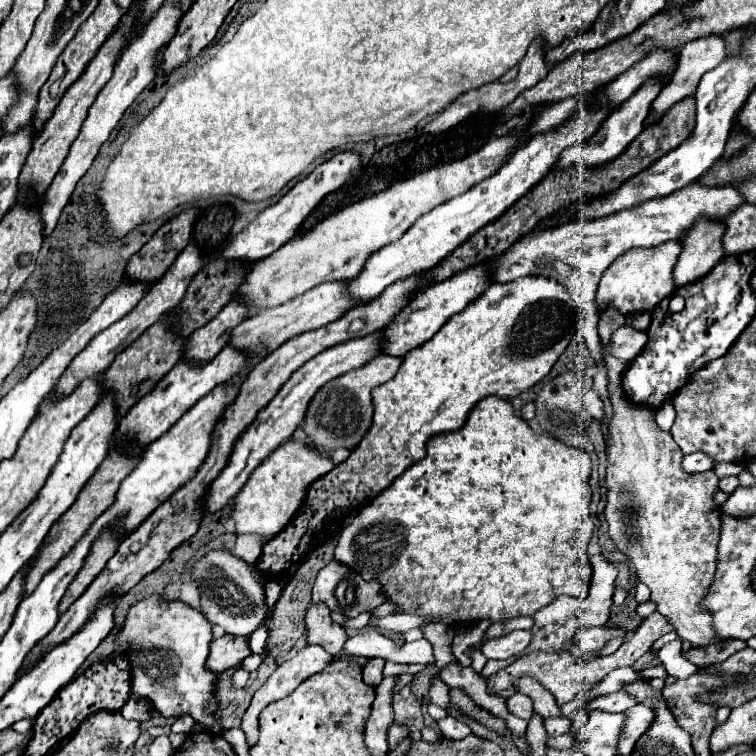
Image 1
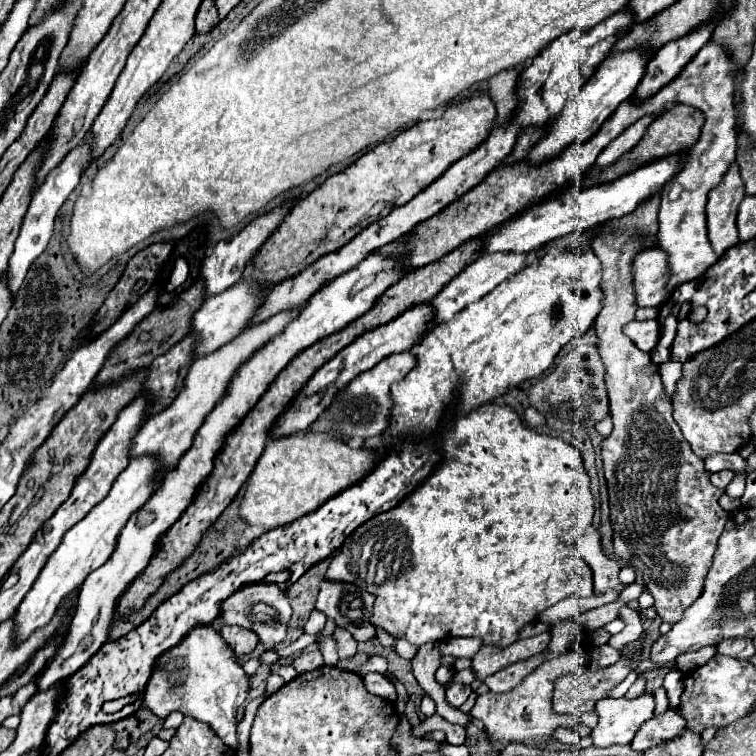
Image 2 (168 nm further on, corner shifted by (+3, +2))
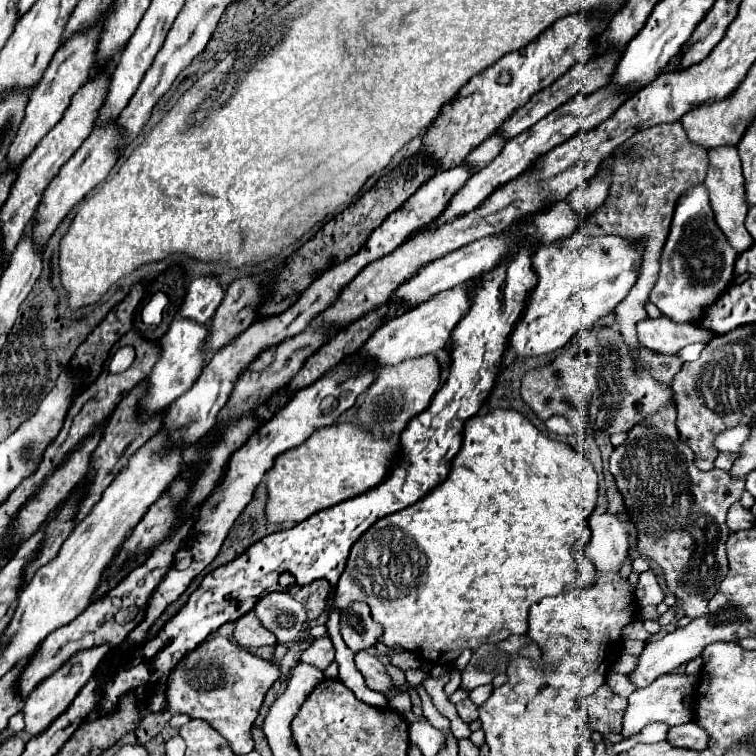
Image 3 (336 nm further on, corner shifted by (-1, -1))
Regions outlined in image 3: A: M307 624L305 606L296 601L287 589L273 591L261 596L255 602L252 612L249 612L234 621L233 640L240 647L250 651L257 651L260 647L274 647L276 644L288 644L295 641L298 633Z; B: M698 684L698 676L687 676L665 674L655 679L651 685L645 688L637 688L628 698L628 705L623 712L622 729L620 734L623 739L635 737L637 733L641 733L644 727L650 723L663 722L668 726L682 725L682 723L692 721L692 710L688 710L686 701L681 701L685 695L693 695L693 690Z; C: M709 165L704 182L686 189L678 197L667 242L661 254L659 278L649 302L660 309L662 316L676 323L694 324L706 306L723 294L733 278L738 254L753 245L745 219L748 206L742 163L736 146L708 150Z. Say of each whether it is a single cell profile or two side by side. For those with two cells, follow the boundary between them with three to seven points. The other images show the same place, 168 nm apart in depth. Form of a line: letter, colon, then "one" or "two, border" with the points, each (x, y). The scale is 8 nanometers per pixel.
A: two, border (253, 611), (253, 614), (260, 623), (278, 641)
B: one
C: two, border (704, 182), (714, 221), (726, 241), (738, 253)

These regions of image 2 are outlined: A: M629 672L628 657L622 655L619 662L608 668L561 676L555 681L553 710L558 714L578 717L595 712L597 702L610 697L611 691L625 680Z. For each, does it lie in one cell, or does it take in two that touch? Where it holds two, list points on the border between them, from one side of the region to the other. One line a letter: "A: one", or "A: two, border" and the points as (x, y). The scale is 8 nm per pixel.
A: one

